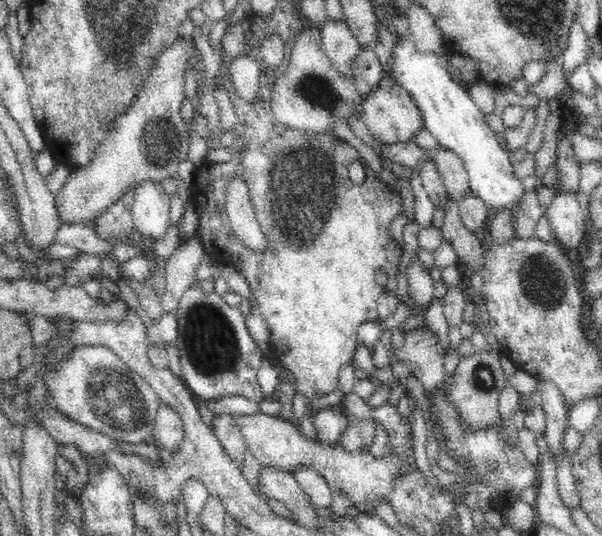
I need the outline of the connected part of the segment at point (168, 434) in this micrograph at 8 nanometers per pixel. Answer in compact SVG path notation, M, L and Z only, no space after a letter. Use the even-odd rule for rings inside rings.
M163 402L154 422L153 437L168 452L178 452L185 438L185 425L181 416Z

